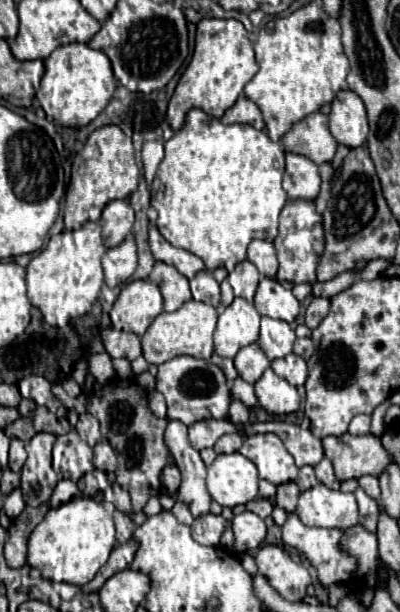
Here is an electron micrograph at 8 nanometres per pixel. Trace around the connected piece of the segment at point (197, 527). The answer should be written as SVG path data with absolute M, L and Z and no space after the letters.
M205 513L197 517L191 525L193 539L199 541L201 545L219 545L223 531L225 531L225 519L213 513Z

